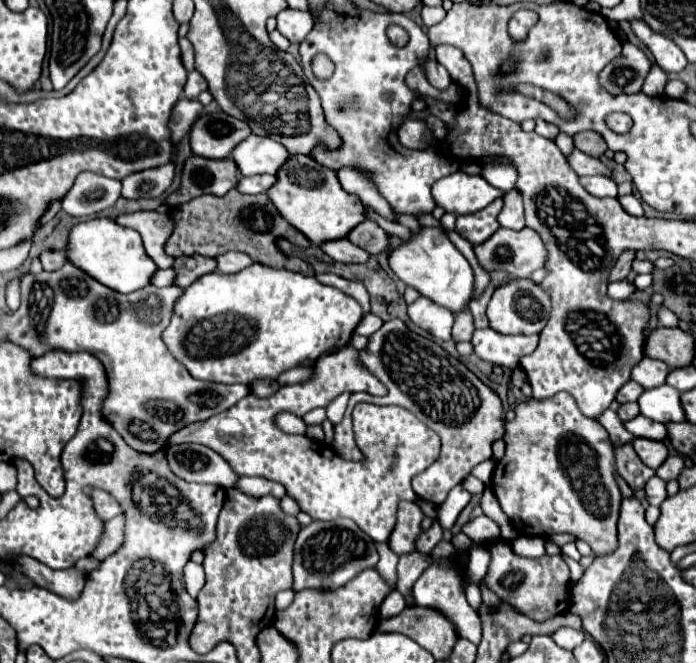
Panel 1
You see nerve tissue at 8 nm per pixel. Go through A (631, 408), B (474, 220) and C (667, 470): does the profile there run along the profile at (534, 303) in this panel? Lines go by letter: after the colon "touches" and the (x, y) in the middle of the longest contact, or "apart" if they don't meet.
A: apart
B: apart
C: apart

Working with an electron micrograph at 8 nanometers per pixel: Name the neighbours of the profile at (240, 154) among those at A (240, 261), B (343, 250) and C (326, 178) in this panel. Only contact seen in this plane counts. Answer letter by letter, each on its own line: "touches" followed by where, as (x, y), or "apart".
A: apart
B: apart
C: touches (283, 164)

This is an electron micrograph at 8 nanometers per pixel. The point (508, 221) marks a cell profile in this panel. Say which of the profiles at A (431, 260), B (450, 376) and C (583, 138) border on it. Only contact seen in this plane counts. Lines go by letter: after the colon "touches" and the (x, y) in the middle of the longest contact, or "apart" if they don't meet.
A: apart
B: apart
C: apart

